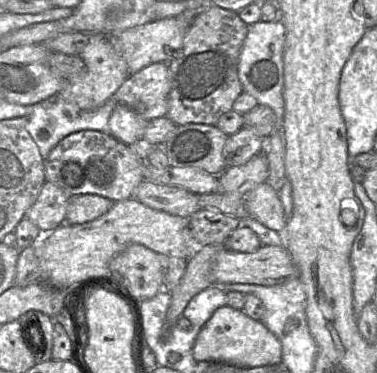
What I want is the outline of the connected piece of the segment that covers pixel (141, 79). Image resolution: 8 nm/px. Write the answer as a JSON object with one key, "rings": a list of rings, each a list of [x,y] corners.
{"rings":[[[157,62],[130,75],[114,96],[118,103],[151,120],[167,115],[169,91],[167,63]]]}

